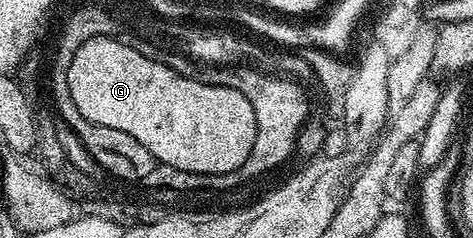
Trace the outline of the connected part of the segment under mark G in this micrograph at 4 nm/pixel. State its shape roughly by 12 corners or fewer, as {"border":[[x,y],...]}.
{"border":[[94,36],[69,64],[82,119],[157,163],[239,169],[242,93]]}

